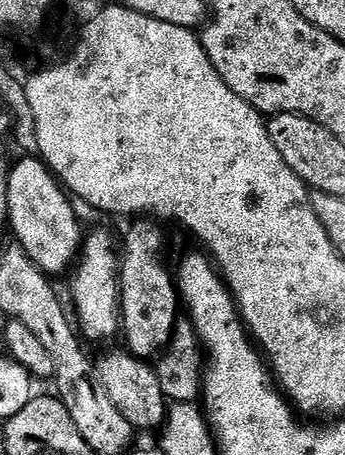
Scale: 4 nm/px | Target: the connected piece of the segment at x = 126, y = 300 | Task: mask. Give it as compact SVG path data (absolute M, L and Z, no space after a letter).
M137 220L125 234L125 251L119 254L119 330L125 334L124 349L133 357L153 360L164 351L173 339L173 329L179 317L179 291L174 271L165 263L165 234L153 220Z

